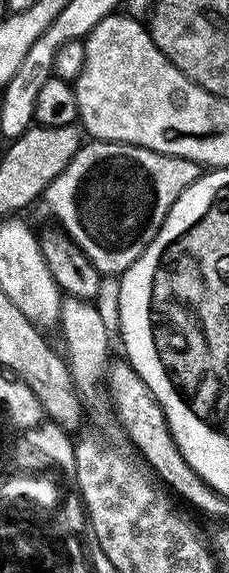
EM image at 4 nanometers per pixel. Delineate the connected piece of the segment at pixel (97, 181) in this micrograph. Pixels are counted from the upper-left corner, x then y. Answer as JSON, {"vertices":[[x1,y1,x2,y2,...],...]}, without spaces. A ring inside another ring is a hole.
{"vertices":[[87,141,82,151,68,164,68,168,46,189,44,203,58,217,64,234,82,250,102,276,121,276,144,256,144,252,156,240,168,212,184,196,192,184,204,173,203,167,192,160,166,156,160,152,145,150,139,146,125,146,119,142]]}

